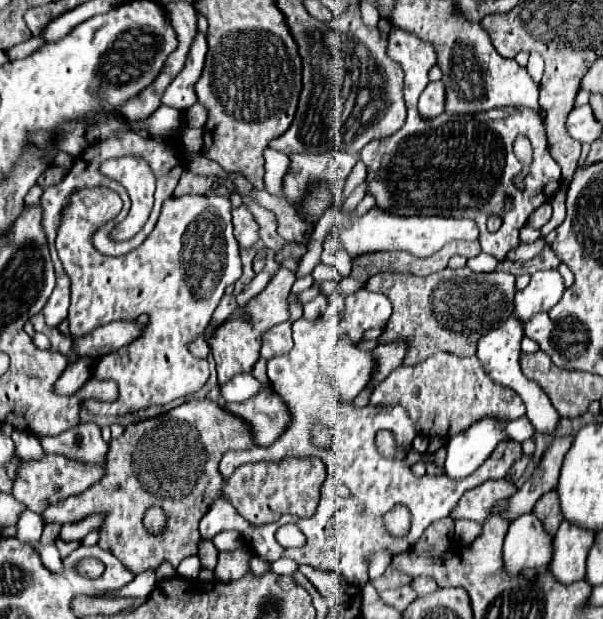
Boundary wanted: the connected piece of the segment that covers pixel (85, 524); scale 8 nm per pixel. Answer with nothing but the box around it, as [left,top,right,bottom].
[60,513,102,541]

